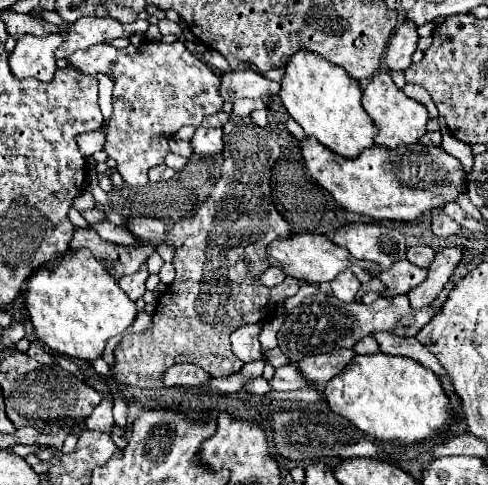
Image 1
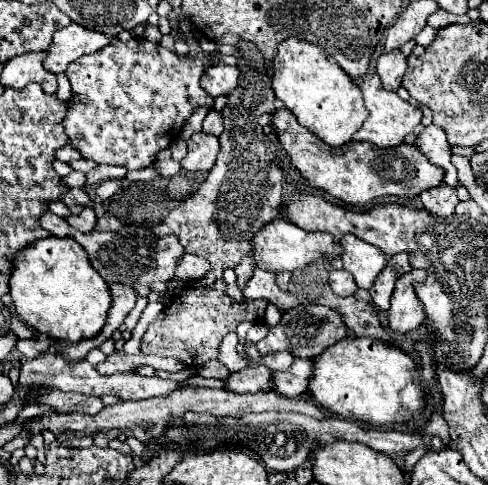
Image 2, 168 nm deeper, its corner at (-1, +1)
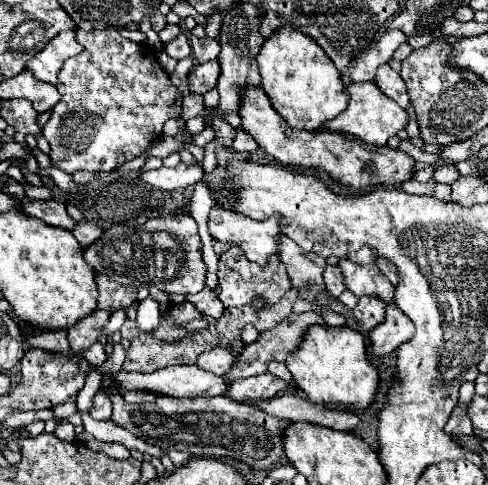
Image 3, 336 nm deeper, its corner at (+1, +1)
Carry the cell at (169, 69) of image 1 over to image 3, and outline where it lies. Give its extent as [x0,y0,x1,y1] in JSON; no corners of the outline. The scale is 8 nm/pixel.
[42,28,182,174]

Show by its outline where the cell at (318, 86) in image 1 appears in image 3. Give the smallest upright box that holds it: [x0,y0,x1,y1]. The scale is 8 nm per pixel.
[258,28,350,130]

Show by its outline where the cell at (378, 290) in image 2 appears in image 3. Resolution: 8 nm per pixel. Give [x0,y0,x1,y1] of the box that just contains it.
[354,296,386,330]

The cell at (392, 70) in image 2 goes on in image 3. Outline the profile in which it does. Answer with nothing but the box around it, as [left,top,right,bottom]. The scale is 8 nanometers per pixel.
[374,64,410,108]

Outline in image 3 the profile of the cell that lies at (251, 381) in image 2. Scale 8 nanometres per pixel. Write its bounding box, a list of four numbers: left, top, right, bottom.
[116,366,230,398]

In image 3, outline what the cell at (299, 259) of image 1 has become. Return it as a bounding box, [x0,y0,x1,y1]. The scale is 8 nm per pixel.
[208,206,280,266]

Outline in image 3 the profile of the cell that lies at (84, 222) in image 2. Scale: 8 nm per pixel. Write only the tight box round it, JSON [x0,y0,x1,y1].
[22,200,78,230]

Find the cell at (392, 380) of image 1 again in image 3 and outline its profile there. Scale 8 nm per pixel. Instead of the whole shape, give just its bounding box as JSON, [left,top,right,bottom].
[286,326,380,410]

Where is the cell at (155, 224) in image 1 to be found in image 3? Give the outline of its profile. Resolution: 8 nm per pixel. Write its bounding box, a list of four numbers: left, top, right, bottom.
[74,220,102,248]

